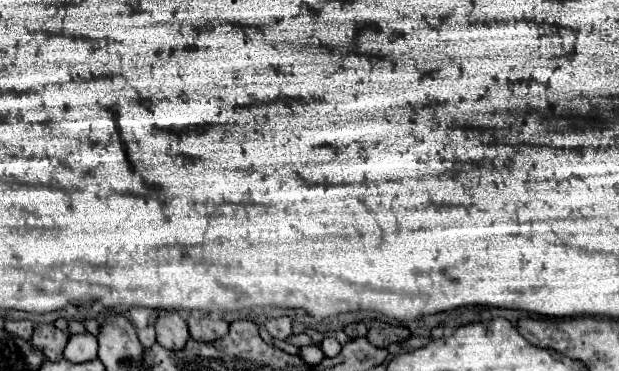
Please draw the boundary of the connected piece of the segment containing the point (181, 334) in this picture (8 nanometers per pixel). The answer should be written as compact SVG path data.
M177 312L161 316L155 322L155 330L157 330L157 342L169 350L183 350L185 342L189 340L187 322Z

